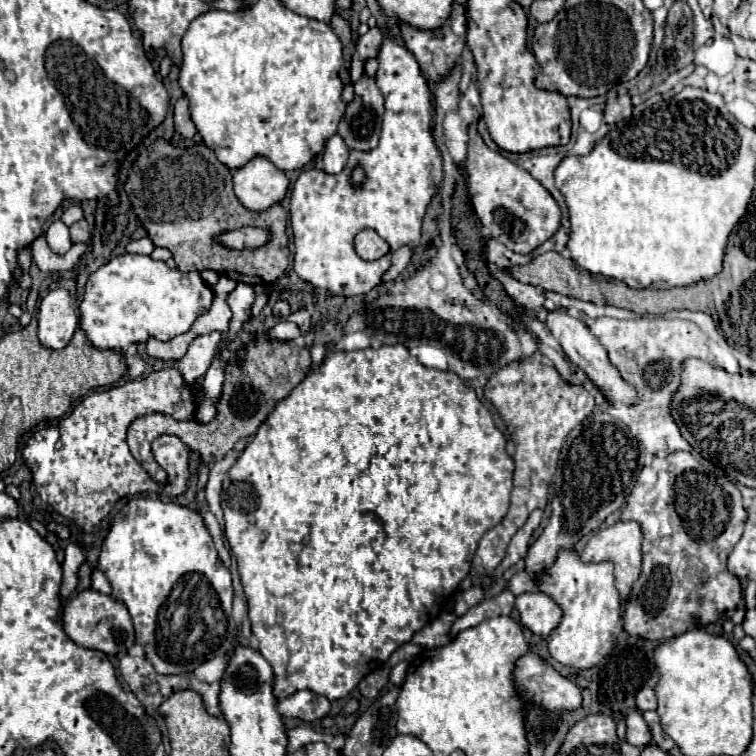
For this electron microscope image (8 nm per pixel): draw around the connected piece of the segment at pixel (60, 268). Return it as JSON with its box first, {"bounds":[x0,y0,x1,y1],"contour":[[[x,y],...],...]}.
{"bounds":[32,236,87,272],"contour":[[[40,236],[34,240],[32,244],[32,254],[34,254],[34,262],[38,264],[38,268],[42,272],[64,272],[70,270],[80,256],[86,252],[87,245],[84,243],[76,243],[64,256],[58,256],[50,250],[48,242],[44,236]]]}

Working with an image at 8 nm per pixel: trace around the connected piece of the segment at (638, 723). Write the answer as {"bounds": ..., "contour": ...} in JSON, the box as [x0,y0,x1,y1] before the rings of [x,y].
{"bounds":[626,712,652,746],"contour":[[[632,712],[626,716],[626,742],[630,742],[632,746],[648,746],[652,742],[652,734],[646,726],[646,722],[642,720],[640,712]]]}

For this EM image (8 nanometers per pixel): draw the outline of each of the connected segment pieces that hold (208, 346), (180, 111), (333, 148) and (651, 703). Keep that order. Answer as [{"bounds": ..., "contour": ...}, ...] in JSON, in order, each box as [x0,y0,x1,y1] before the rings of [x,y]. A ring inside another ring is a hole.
[{"bounds":[176,332,222,386],"contour":[[[210,332],[210,334],[198,336],[190,344],[186,356],[176,364],[180,376],[184,378],[184,382],[188,386],[194,386],[206,374],[212,358],[214,358],[214,354],[218,350],[220,340],[222,340],[220,332]]]},{"bounds":[174,96,196,138],"contour":[[[186,96],[178,98],[174,104],[174,126],[176,126],[176,132],[180,132],[184,138],[192,138],[196,134],[194,122],[188,112],[188,98]]]},{"bounds":[316,134,348,174],"contour":[[[336,134],[326,142],[324,148],[324,156],[322,160],[316,164],[316,168],[328,172],[328,174],[340,174],[344,164],[348,160],[348,146],[344,144],[344,140]]]},{"bounds":[636,686,656,712],"contour":[[[646,686],[636,694],[636,706],[642,712],[644,710],[656,710],[656,694],[654,694],[652,686]]]}]

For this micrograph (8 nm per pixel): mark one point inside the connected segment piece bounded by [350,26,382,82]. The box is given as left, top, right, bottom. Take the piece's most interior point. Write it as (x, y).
(368, 45)

